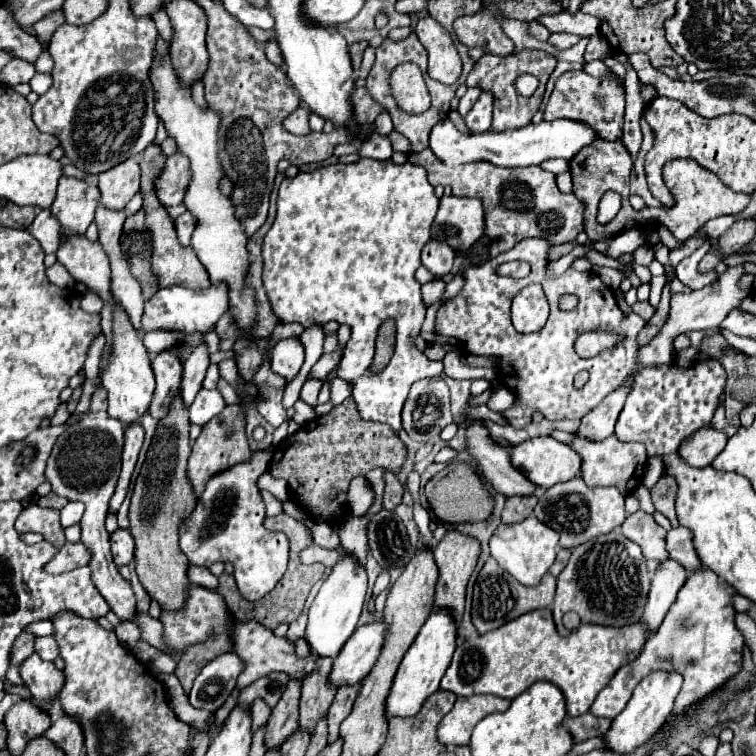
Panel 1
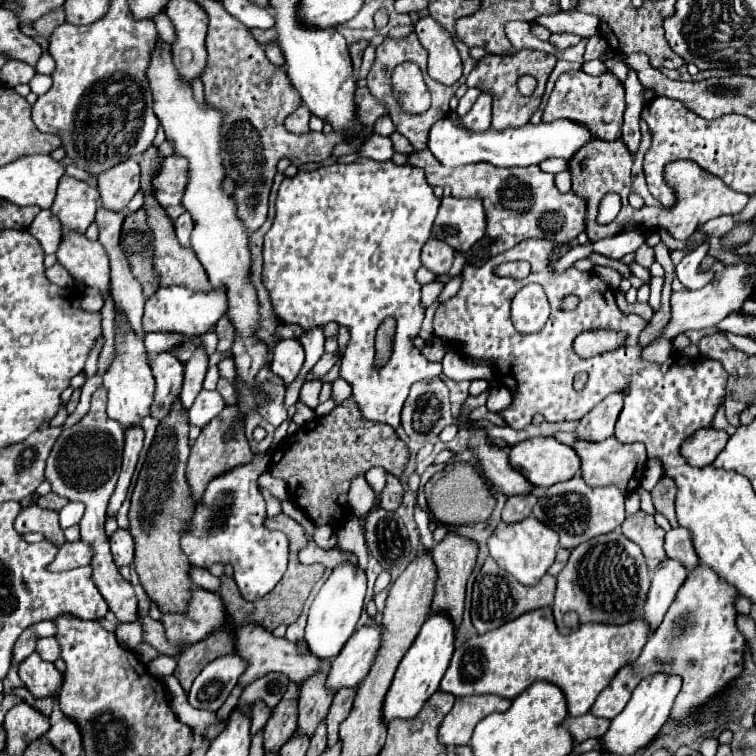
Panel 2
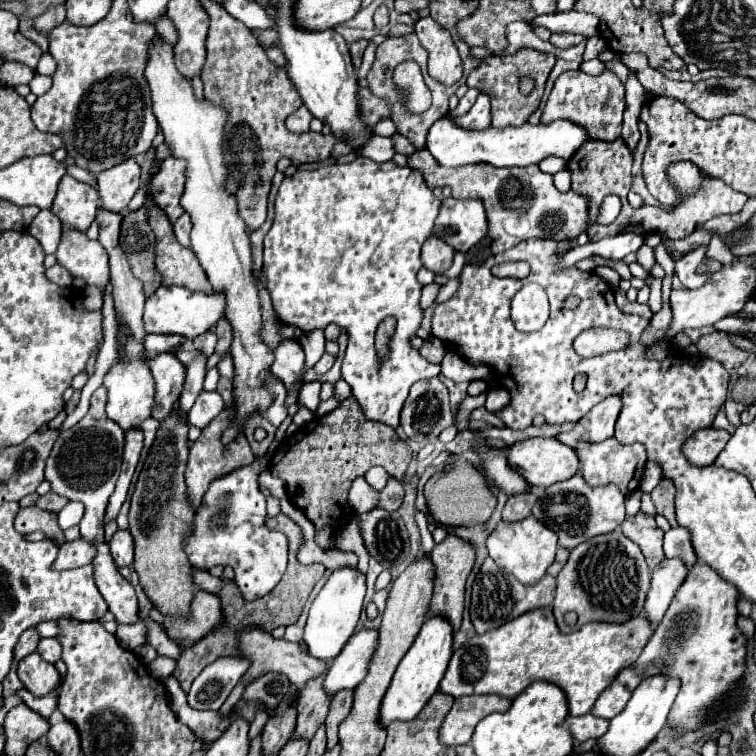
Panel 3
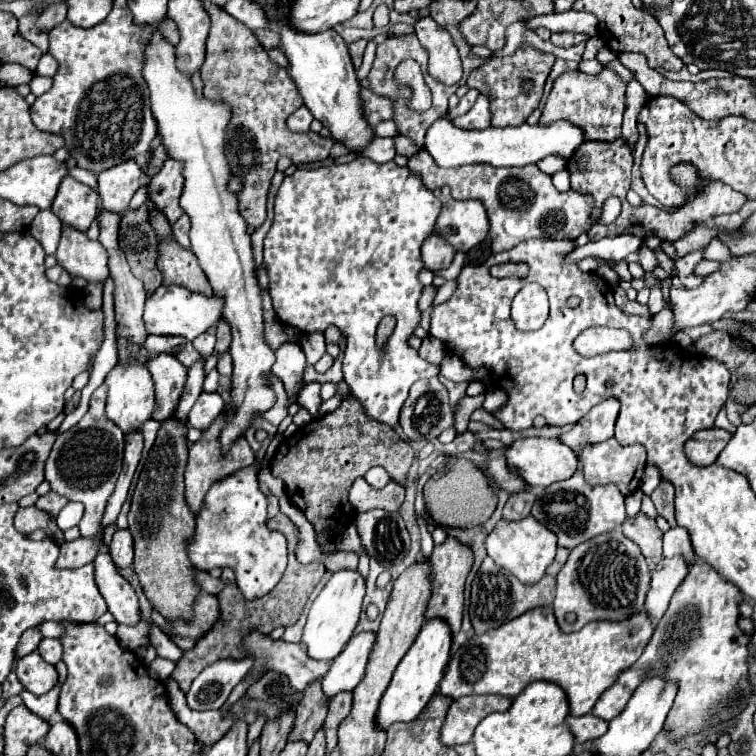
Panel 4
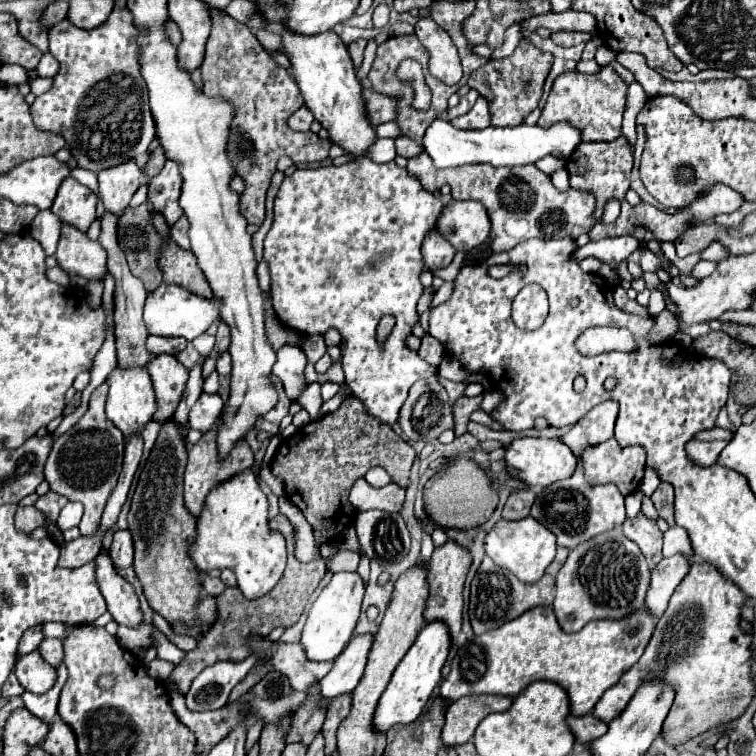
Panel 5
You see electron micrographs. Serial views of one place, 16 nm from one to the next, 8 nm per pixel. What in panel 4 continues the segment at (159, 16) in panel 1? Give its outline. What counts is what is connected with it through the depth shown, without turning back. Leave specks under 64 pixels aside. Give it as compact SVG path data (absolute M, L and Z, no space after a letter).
M164 20L164 24L160 24L160 30L164 32L164 36L172 42L172 44L178 44L180 42L180 32L176 28L176 24L172 20Z

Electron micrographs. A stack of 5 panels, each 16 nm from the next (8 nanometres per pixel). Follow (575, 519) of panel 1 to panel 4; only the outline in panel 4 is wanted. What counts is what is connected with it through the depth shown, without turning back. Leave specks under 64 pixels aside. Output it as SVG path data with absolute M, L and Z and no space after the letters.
M578 468L572 478L554 482L542 492L542 496L538 496L532 506L532 516L558 536L558 546L572 550L598 534L614 530L626 520L624 496L614 484L590 486L582 476L582 468Z

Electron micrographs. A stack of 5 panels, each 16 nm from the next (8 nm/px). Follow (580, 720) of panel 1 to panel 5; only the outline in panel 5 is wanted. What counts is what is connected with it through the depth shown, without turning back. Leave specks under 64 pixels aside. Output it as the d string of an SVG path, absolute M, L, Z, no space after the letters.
M570 714L570 716L566 718L566 722L568 722L572 734L576 736L576 740L582 742L582 744L592 742L592 740L604 736L604 732L606 732L606 728L608 728L608 724L604 724L602 720L594 718L592 714L586 714L586 716L580 716L580 718Z

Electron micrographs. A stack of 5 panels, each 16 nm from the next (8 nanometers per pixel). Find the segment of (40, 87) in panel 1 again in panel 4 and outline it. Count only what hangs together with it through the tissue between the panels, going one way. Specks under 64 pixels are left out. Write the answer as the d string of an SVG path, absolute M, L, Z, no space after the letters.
M36 76L36 78L30 82L30 88L32 88L32 94L34 94L34 96L44 94L50 86L52 86L52 78L46 78L46 76Z

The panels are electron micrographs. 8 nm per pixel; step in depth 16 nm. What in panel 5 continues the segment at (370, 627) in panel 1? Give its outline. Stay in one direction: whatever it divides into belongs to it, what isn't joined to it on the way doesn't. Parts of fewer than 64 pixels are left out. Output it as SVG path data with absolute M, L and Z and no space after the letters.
M362 634L354 636L348 642L348 648L334 660L332 672L320 680L320 694L324 698L336 698L340 694L350 694L360 678L364 676L368 652L372 648L374 636L372 634Z

